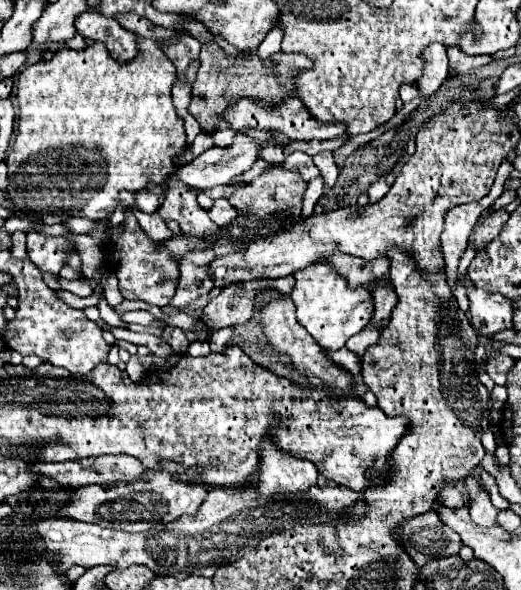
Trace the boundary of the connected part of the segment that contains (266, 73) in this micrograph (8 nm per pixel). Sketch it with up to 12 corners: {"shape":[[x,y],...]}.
{"shape":[[201,48],[189,114],[201,130],[225,130],[239,98],[279,102],[295,96],[291,70],[301,54],[228,57]]}

